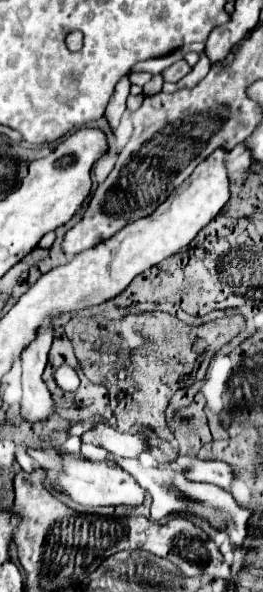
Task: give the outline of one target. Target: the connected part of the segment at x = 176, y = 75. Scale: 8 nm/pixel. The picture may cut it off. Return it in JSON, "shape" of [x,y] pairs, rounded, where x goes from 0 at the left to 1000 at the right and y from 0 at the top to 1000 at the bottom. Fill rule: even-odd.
{"shape":[[[684,100],[684,103],[669,103],[662,110],[646,110],[639,117],[616,120],[616,133],[624,133],[624,137],[646,137],[646,140],[669,140],[669,137],[684,137],[715,120],[722,120],[722,110],[715,110],[700,100]]]}

